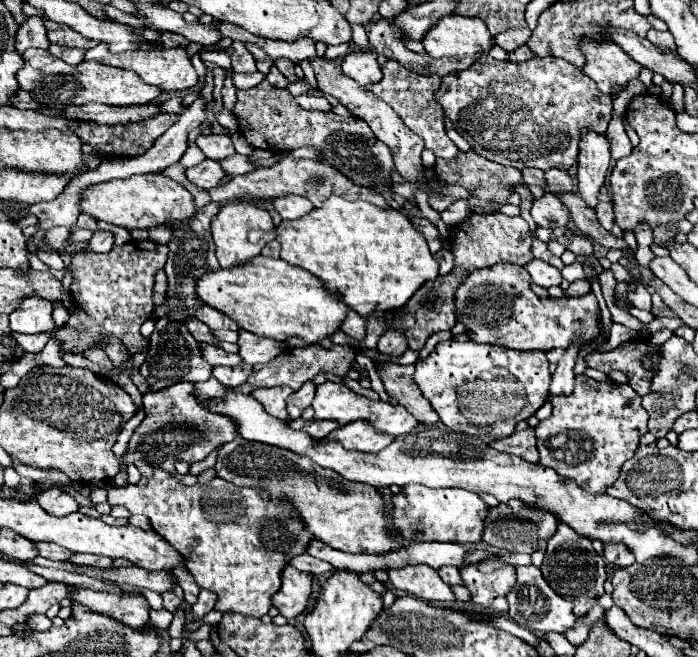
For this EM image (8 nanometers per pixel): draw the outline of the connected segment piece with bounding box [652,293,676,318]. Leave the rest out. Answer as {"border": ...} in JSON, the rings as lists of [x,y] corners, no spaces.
{"border":[[[657,293],[652,294],[652,314],[654,314],[654,316],[670,316],[670,318],[676,316],[674,312],[670,312],[670,310],[664,306],[662,298],[660,298]]]}

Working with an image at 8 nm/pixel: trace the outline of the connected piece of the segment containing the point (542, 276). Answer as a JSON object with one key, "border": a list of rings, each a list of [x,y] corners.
{"border":[[[538,258],[530,260],[524,268],[526,268],[526,270],[528,270],[528,274],[532,276],[532,282],[534,282],[534,284],[540,284],[540,286],[544,286],[544,288],[558,286],[558,284],[560,284],[560,280],[562,280],[562,274],[560,274],[560,270],[558,270],[558,268],[550,266],[548,262],[538,260]]]}

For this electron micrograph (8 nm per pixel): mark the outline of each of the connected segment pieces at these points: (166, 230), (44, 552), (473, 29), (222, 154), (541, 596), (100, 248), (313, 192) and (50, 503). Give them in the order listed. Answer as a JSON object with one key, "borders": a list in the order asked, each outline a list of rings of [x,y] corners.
{"borders":[[[[168,225],[153,227],[149,230],[149,240],[157,244],[166,245],[172,237],[172,229]]],[[[40,542],[40,544],[36,544],[36,550],[38,550],[40,556],[50,558],[50,560],[70,560],[70,556],[72,556],[72,552],[60,548],[56,544],[44,544],[44,542]]],[[[452,14],[432,24],[428,34],[422,38],[422,44],[432,58],[462,58],[474,56],[474,52],[488,52],[494,46],[494,38],[480,18]]],[[[200,134],[196,144],[210,160],[224,160],[236,152],[230,134]]],[[[528,564],[528,566],[516,566],[516,586],[512,588],[512,592],[508,594],[508,616],[510,620],[514,620],[516,624],[530,628],[534,632],[560,632],[566,634],[568,630],[574,628],[576,618],[572,614],[572,602],[560,598],[544,580],[540,568]]],[[[96,230],[90,240],[88,250],[90,252],[108,252],[108,250],[112,250],[112,246],[114,246],[114,234],[110,230]]],[[[284,158],[278,164],[270,166],[270,168],[256,168],[248,174],[242,176],[234,176],[228,184],[224,186],[216,186],[212,190],[208,190],[214,202],[226,202],[240,196],[252,196],[252,198],[262,198],[262,200],[272,200],[284,194],[298,194],[308,198],[316,208],[322,206],[322,202],[330,196],[342,196],[346,200],[368,200],[374,202],[376,206],[386,206],[384,196],[364,188],[364,186],[356,186],[350,178],[344,178],[344,174],[332,170],[332,166],[328,166],[326,162],[318,162],[318,160],[304,160],[304,158]]],[[[56,486],[40,492],[38,502],[52,516],[66,516],[66,514],[72,514],[80,508],[74,496],[70,496],[68,492],[64,492],[62,488],[56,488]]]]}

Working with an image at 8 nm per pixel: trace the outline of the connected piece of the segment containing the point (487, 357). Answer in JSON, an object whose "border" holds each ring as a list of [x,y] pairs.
{"border":[[[440,342],[434,352],[416,364],[414,382],[422,390],[424,398],[432,404],[440,420],[446,424],[446,428],[480,436],[480,438],[492,438],[500,440],[510,434],[514,434],[516,424],[520,420],[526,420],[536,414],[536,410],[548,400],[550,390],[550,370],[546,352],[520,352],[520,350],[508,350],[504,346],[492,346],[492,344],[476,344],[476,342]]]}

